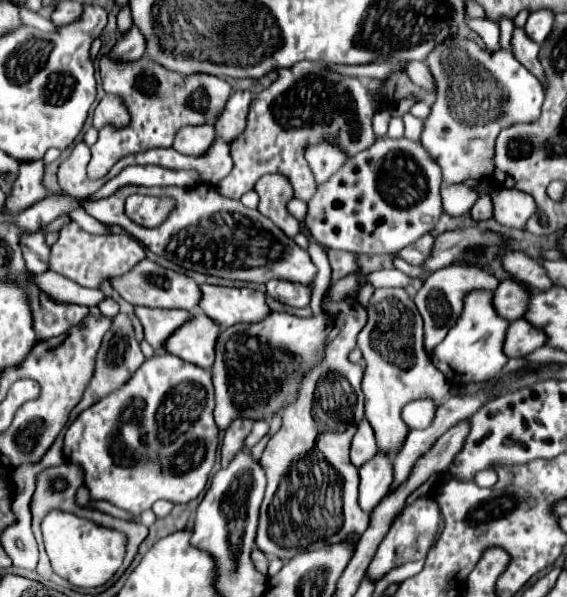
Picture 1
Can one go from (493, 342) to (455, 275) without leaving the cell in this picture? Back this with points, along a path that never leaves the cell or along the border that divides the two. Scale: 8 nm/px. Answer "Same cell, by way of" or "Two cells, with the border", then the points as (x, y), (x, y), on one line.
Two cells, with the border (453, 327), (456, 326), (457, 320), (461, 317), (462, 311), (464, 310), (464, 299), (468, 297), (470, 293), (476, 293), (476, 291), (492, 291)

